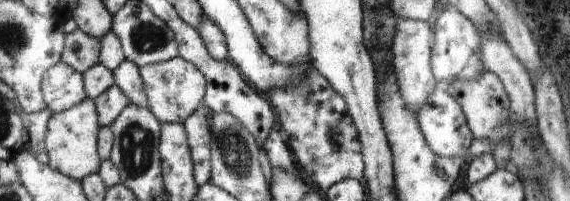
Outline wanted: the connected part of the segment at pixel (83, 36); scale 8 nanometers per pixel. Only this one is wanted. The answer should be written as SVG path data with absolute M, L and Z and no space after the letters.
M79 28L66 35L61 61L81 75L101 61L100 41Z

